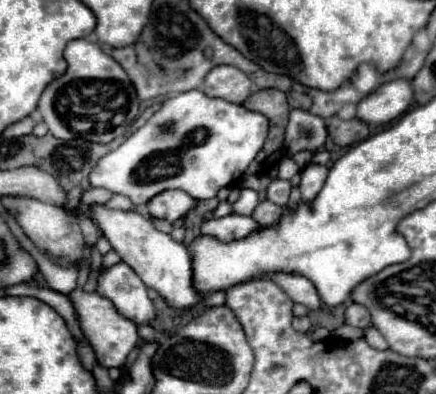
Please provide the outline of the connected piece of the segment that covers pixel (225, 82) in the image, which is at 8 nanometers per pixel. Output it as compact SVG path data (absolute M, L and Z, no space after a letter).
M217 66L205 78L205 94L243 104L253 94L253 82L235 66Z

